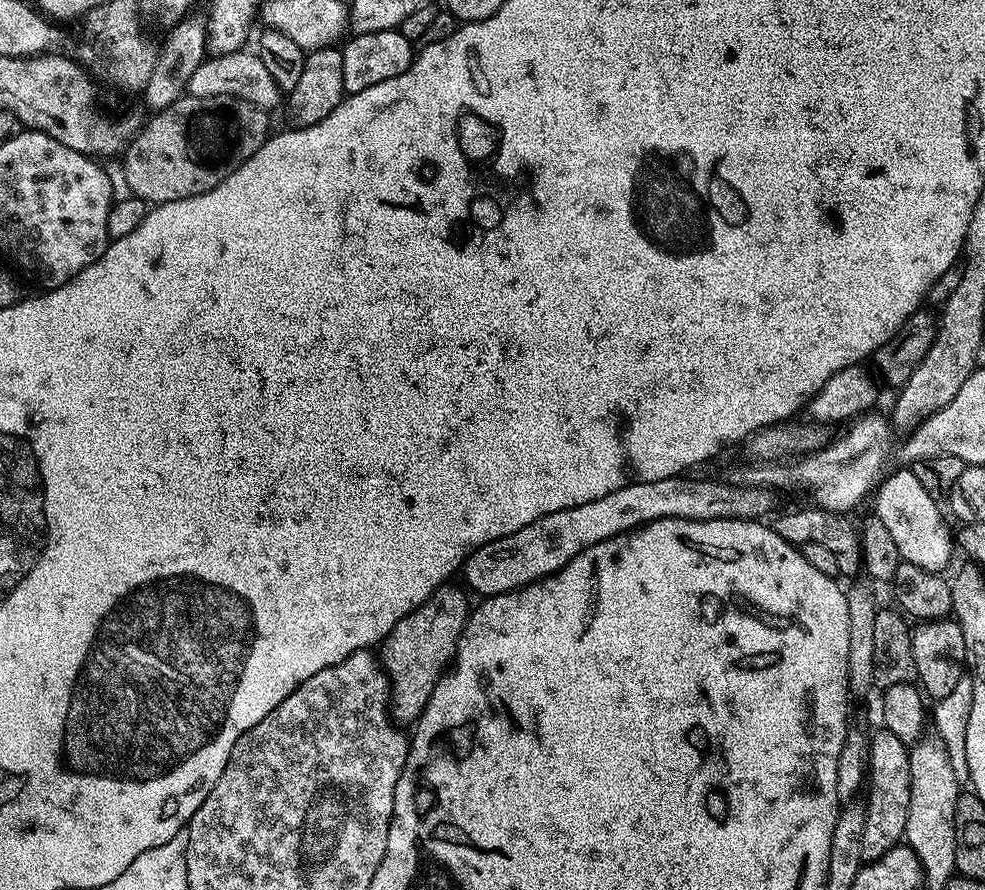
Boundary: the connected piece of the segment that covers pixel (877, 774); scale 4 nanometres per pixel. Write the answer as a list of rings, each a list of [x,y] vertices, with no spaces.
[[[880,726],[868,740],[868,758],[866,761],[866,790],[868,798],[865,803],[865,825],[861,838],[862,860],[874,861],[882,858],[903,837],[906,830],[906,814],[910,814],[910,751],[909,745],[892,734],[886,727]]]

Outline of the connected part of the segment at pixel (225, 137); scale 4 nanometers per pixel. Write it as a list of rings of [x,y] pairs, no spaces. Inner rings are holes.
[[[181,96],[161,112],[149,115],[148,125],[125,147],[127,191],[155,206],[214,190],[263,146],[270,135],[268,116],[265,109],[233,96]]]

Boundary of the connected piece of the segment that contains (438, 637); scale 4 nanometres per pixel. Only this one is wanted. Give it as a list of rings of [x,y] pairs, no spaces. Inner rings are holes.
[[[452,582],[441,584],[422,607],[406,614],[379,645],[378,659],[390,685],[390,716],[397,725],[415,725],[424,713],[426,702],[430,702],[430,694],[434,694],[434,686],[453,663],[456,644],[470,611],[465,589],[454,585]]]

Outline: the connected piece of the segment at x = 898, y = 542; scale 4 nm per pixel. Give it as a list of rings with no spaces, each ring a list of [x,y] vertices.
[[[910,470],[896,472],[888,478],[886,476],[879,483],[877,494],[884,500],[880,504],[878,518],[894,537],[894,546],[898,546],[901,561],[925,568],[927,572],[943,573],[944,567],[952,560],[954,532],[953,529],[948,529],[948,524],[936,505],[939,504],[937,497],[928,493],[926,486],[922,486]]]

